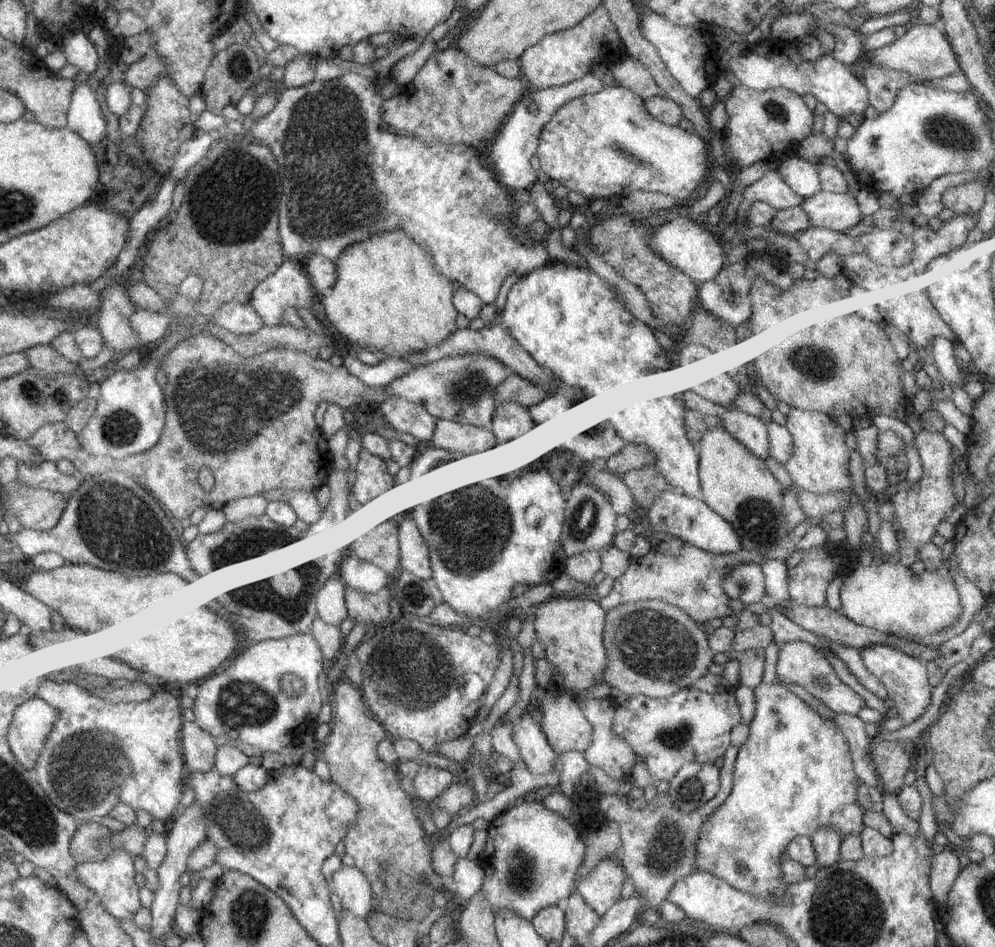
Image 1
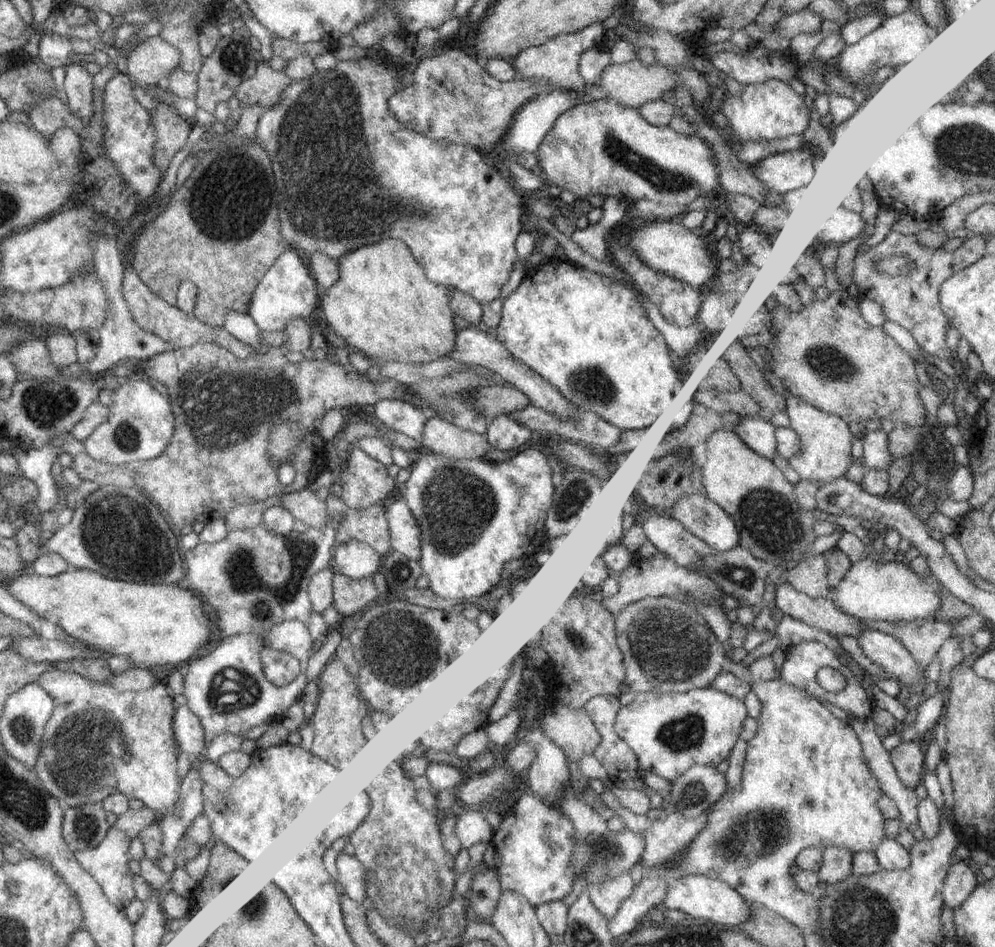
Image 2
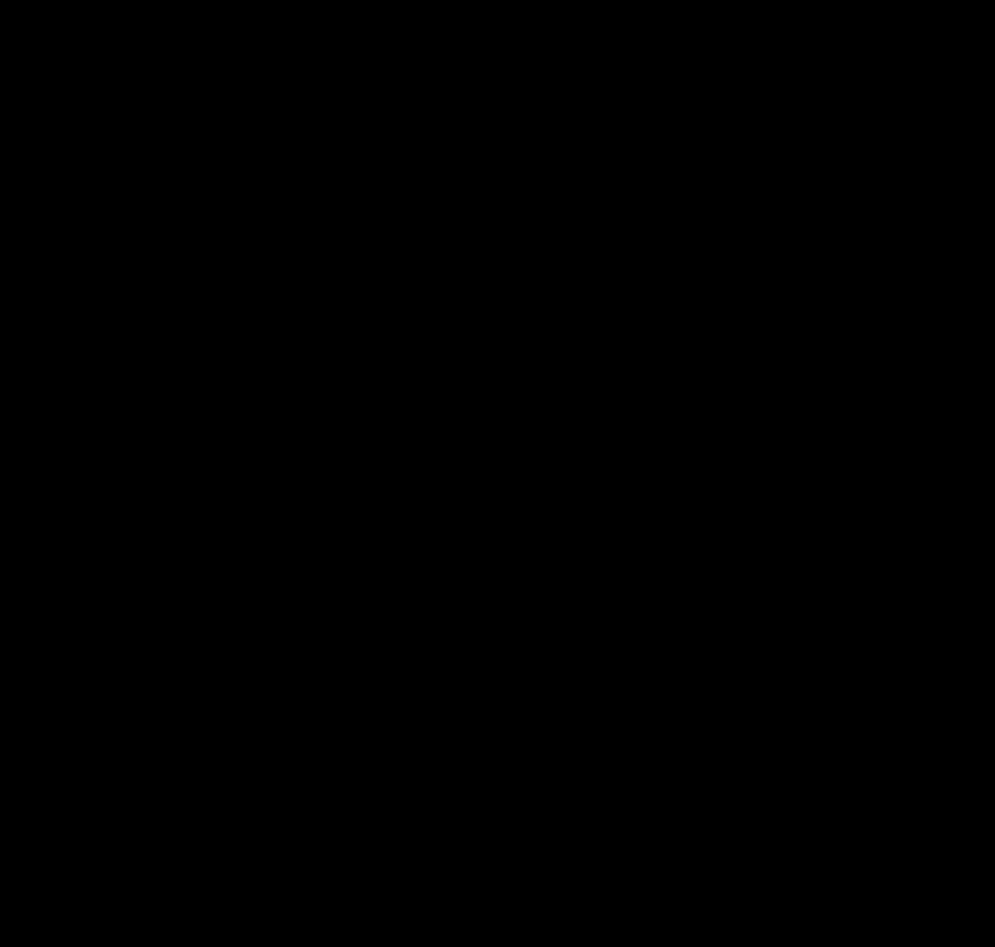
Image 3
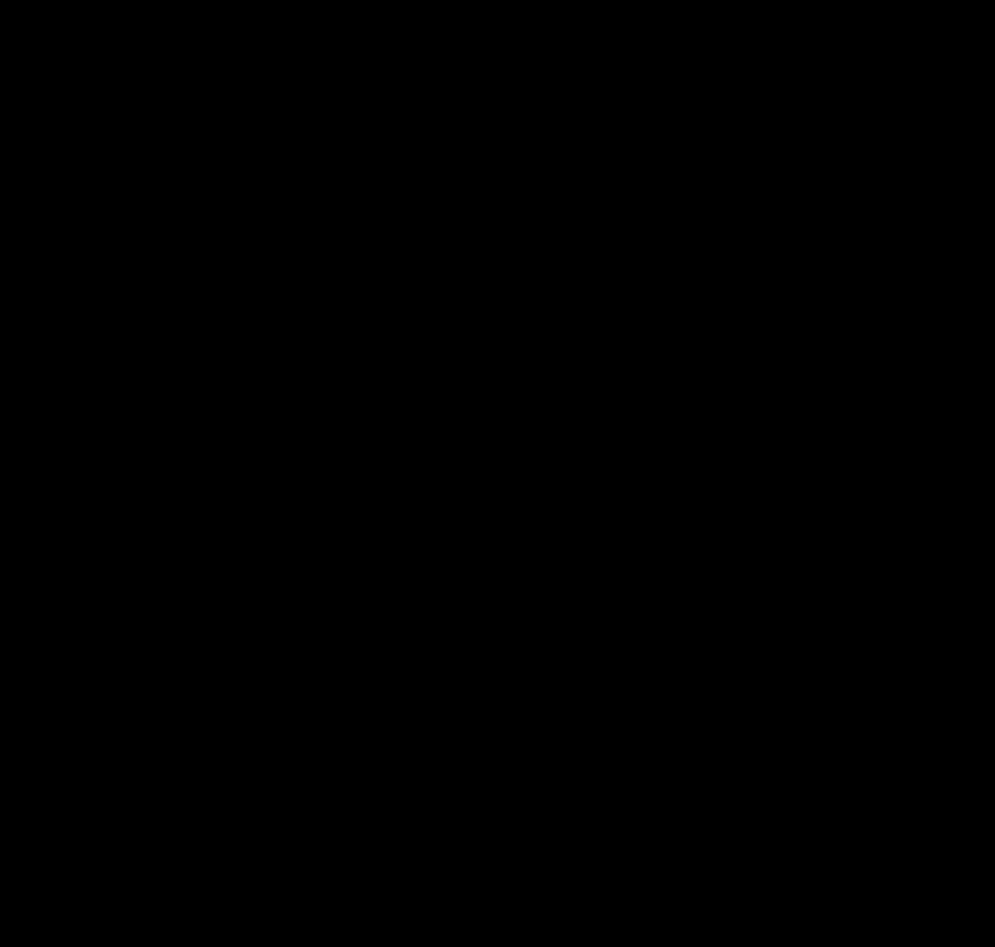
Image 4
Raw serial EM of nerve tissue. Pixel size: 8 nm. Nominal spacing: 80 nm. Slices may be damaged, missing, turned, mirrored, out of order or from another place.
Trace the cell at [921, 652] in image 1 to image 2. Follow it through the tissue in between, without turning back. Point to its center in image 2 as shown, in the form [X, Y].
[825, 614]

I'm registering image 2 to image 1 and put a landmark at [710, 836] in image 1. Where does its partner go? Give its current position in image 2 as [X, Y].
[718, 838]

